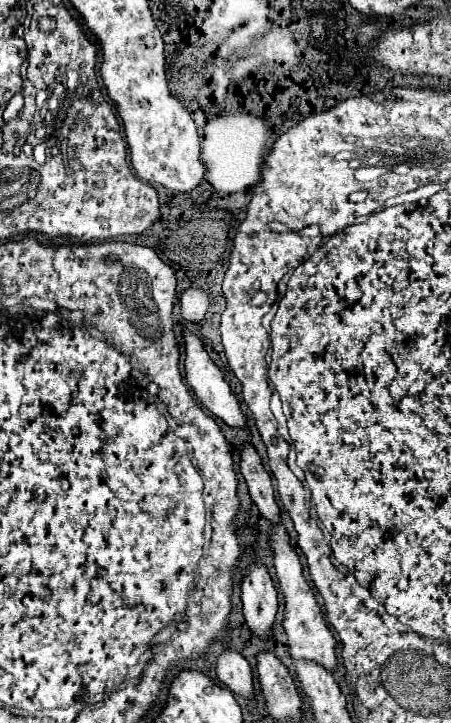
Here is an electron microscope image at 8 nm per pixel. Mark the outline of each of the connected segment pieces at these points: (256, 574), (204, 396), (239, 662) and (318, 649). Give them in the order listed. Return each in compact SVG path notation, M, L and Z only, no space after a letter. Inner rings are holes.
M262 564L248 566L242 582L244 618L254 636L272 638L272 624L278 614L278 592L268 570Z
M184 330L184 338L186 338L186 380L188 384L192 386L194 394L200 398L200 402L216 416L220 418L222 422L226 422L230 428L244 428L246 426L246 414L240 410L240 404L238 404L238 398L232 394L228 382L224 380L220 368L210 360L210 356L206 354L204 346L202 346L202 340Z
M226 650L218 658L216 674L220 682L234 694L244 696L246 700L254 700L254 686L252 686L252 668L242 654L234 650Z
M278 524L278 528L272 528L272 550L274 550L274 566L276 566L276 574L280 580L280 590L284 594L286 600L286 610L284 610L284 630L288 634L288 642L290 642L290 656L292 658L300 658L300 660L312 660L316 664L320 664L322 668L326 668L328 672L336 670L336 640L332 636L332 632L328 630L324 616L316 604L316 598L302 574L302 564L298 554L294 552L294 548L288 544L288 534L284 530L282 524Z

